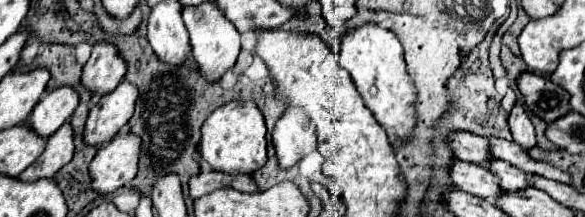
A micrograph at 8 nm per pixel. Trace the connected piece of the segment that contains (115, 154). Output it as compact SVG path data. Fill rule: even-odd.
M129 125L121 129L109 143L105 143L91 161L93 189L99 193L111 193L123 185L129 185L137 175L141 157L141 137L131 133Z

